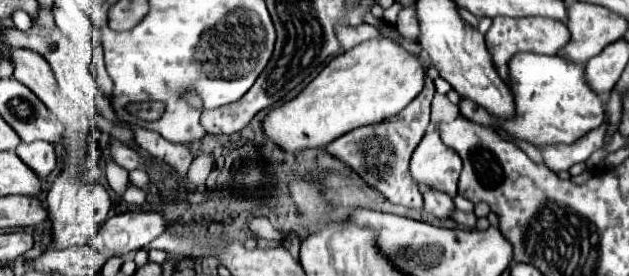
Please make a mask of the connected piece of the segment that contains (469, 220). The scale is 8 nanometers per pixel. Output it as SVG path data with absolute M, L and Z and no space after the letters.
M454 211L454 215L452 215L452 219L458 223L458 225L462 225L462 227L470 227L470 229L474 229L476 227L476 215L474 213L464 213L464 211Z

